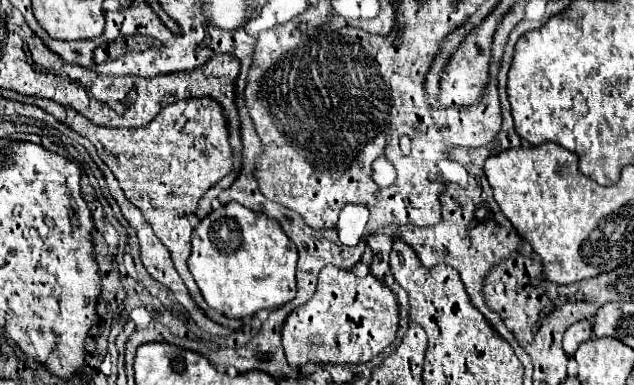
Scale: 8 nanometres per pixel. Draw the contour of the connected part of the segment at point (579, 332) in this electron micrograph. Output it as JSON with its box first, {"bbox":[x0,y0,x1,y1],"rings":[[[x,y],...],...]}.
{"bbox":[563,319,593,357],"rings":[[[587,319],[577,321],[575,325],[571,325],[571,327],[565,331],[565,337],[563,337],[563,349],[565,349],[565,353],[567,353],[569,357],[573,357],[575,351],[577,351],[577,347],[593,335],[591,331],[593,331],[593,329],[591,329],[591,321],[587,321]]]}

